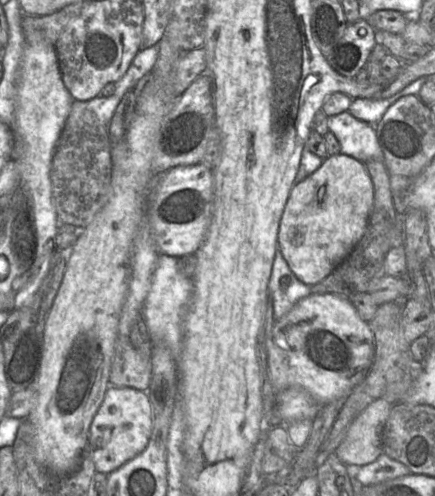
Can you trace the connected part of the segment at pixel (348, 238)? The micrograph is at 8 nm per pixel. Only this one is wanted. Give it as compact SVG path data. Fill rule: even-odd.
M341 153L329 155L315 172L295 184L278 232L278 249L294 275L309 286L326 278L362 239L373 205L374 186L365 163Z

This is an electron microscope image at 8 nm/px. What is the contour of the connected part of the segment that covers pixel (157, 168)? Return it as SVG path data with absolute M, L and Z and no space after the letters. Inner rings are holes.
M202 73L178 98L161 126L152 161L154 173L161 174L176 166L200 163L208 142L216 135L218 128L212 95L212 79L209 74Z

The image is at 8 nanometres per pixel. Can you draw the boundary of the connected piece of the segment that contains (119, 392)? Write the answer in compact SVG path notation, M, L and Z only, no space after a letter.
M108 386L89 431L88 449L96 471L108 475L140 454L148 444L152 425L152 408L146 392Z

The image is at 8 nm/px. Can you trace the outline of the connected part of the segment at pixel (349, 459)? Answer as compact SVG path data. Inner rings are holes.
M378 398L355 417L334 451L343 464L363 466L383 452L381 434L393 405Z

